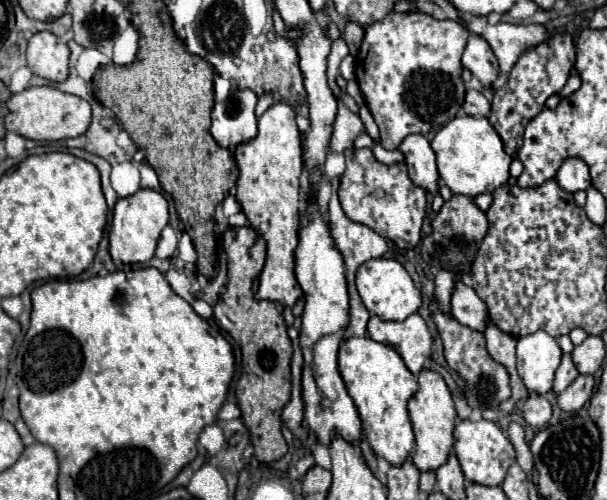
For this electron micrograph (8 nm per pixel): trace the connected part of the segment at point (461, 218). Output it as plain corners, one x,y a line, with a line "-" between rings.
454,195
432,221
432,229
444,239
464,237
464,241
476,241
478,245
484,233
488,233
488,221
484,211
480,211
470,197

